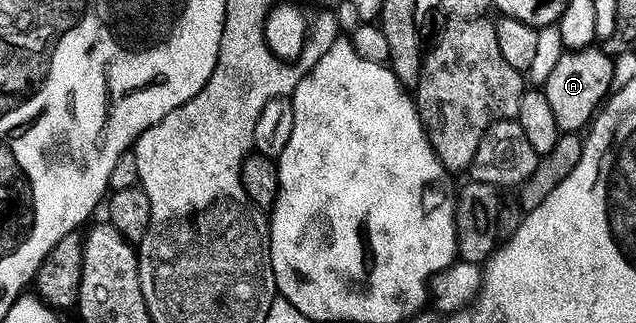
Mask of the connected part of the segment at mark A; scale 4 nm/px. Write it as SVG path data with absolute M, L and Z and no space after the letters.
M599 48L568 49L557 60L553 72L549 73L549 78L541 89L548 98L549 107L552 108L553 118L560 131L582 131L594 119L612 89L611 77L615 74L614 64L616 63L613 58Z

